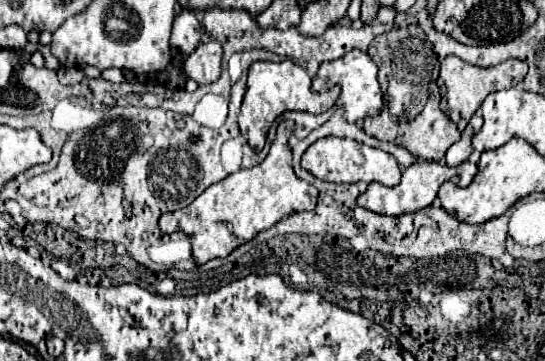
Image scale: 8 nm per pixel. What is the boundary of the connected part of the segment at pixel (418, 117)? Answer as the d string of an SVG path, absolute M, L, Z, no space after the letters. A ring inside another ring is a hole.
M411 24L409 28L395 26L371 42L367 54L379 66L379 82L389 80L389 88L383 94L383 112L379 116L365 118L363 130L373 138L407 148L411 154L423 160L441 160L447 148L455 144L461 134L455 122L451 122L449 116L439 110L441 96L435 82L439 76L439 62L431 42L425 38L425 32L417 24ZM405 30L411 30L411 38L405 38Z

